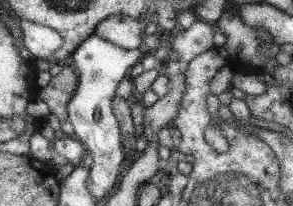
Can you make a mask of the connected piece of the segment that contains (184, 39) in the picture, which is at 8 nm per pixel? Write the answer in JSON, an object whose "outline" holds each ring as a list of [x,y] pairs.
{"outline":[[[197,18],[187,30],[177,28],[172,33],[171,49],[178,54],[180,73],[186,71],[188,64],[200,54],[212,49],[214,26]]]}

